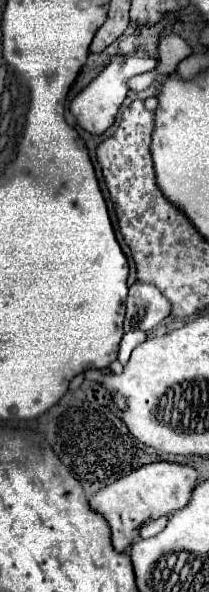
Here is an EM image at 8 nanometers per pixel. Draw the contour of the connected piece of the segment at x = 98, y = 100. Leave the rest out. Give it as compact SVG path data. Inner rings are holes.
M121 55L121 57L113 57L111 63L71 101L71 113L75 115L77 123L91 135L103 135L113 123L115 117L119 113L119 107L123 105L125 97L127 97L127 79L139 73L147 73L147 71L155 71L159 65L157 59L151 57L135 57L135 55Z

